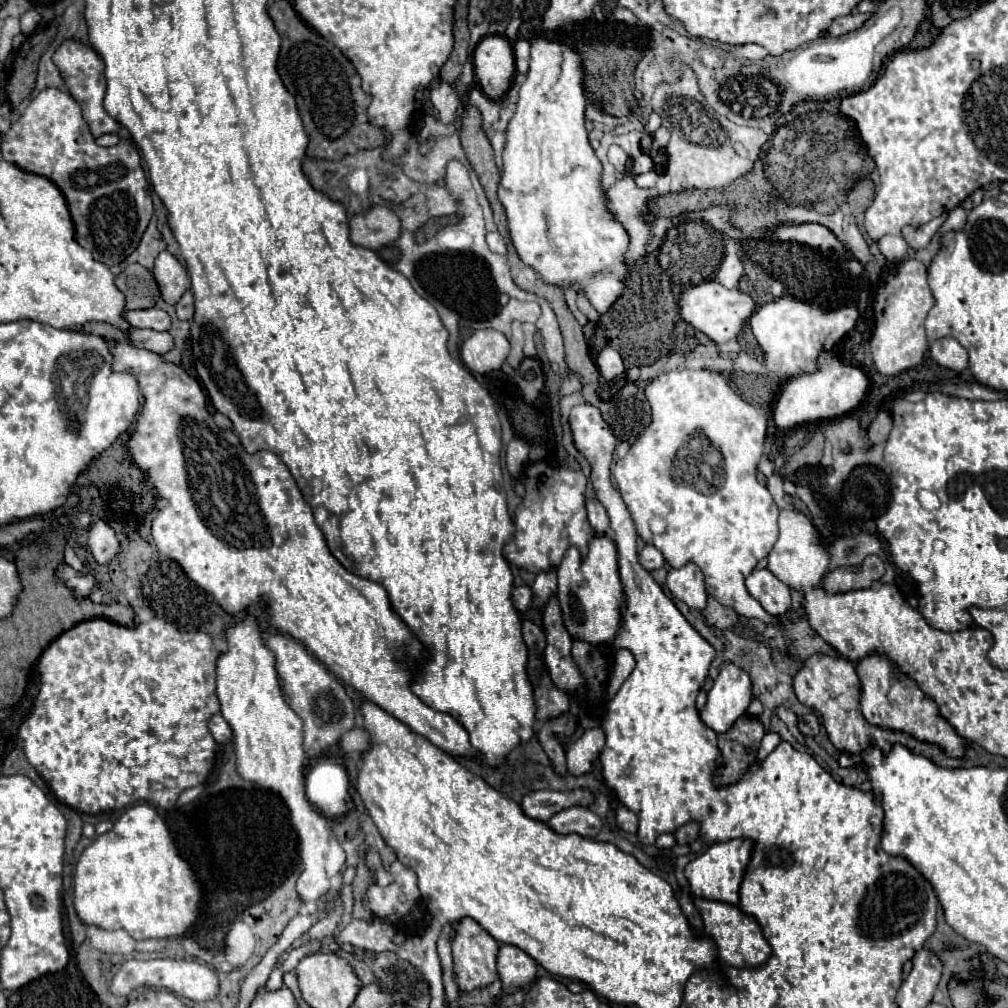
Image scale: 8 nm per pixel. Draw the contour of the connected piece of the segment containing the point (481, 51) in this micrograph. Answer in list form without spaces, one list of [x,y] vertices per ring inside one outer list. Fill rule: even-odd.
[[[503,36],[483,38],[475,50],[475,74],[483,92],[499,100],[511,86],[515,74],[515,58],[511,44]]]

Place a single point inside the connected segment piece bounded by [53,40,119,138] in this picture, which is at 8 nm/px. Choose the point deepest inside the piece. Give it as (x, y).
(82, 69)

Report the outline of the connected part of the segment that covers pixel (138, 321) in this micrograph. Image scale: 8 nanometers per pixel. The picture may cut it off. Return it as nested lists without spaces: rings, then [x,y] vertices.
[[[151,308],[151,310],[127,310],[125,318],[135,328],[151,328],[151,330],[159,330],[159,332],[165,332],[165,330],[171,328],[169,314],[165,310],[159,310],[159,308]]]

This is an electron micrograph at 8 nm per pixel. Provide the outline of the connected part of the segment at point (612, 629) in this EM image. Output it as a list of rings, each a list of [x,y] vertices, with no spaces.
[[[593,536],[585,558],[579,556],[577,548],[569,548],[559,570],[557,600],[563,612],[563,622],[573,640],[587,644],[609,644],[615,640],[621,620],[623,586],[617,568],[617,550],[607,536]]]

